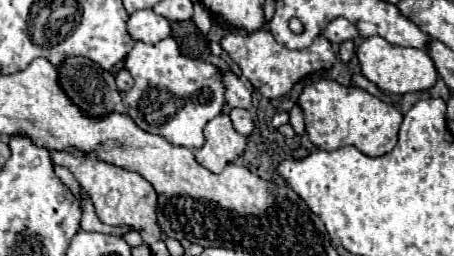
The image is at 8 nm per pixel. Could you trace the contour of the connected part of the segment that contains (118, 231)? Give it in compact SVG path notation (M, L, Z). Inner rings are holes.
M84 193L82 195L82 229L84 231L98 231L98 233L106 233L106 235L126 235L132 231L132 227L110 227L110 225L104 225L100 223L100 219L96 217L94 213L94 205L90 201L90 197Z

